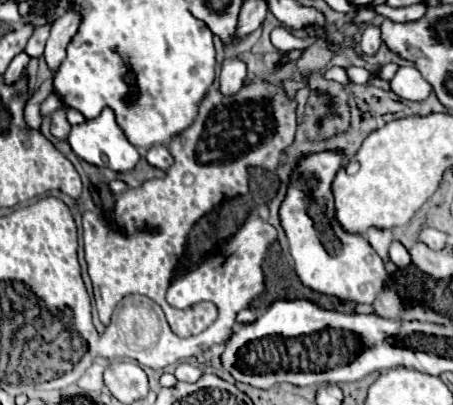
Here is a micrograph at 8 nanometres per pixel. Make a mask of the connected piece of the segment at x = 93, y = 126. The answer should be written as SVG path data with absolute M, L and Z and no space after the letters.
M103 109L99 113L99 117L87 119L81 125L73 125L69 135L71 135L71 147L73 147L73 151L81 159L85 159L87 163L91 163L91 165L103 165L103 167L109 167L113 171L123 173L123 171L131 171L137 165L137 161L139 161L139 153L127 141L123 129L119 127L119 123L115 119L113 109Z

